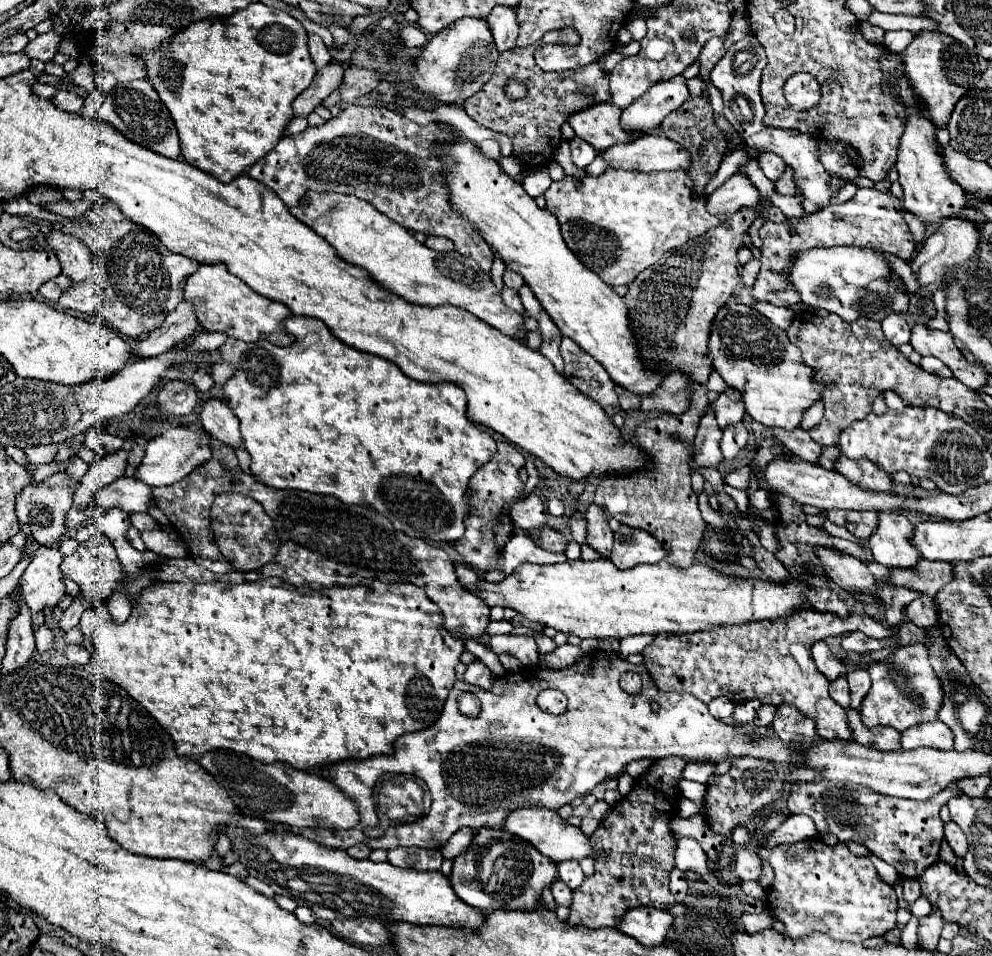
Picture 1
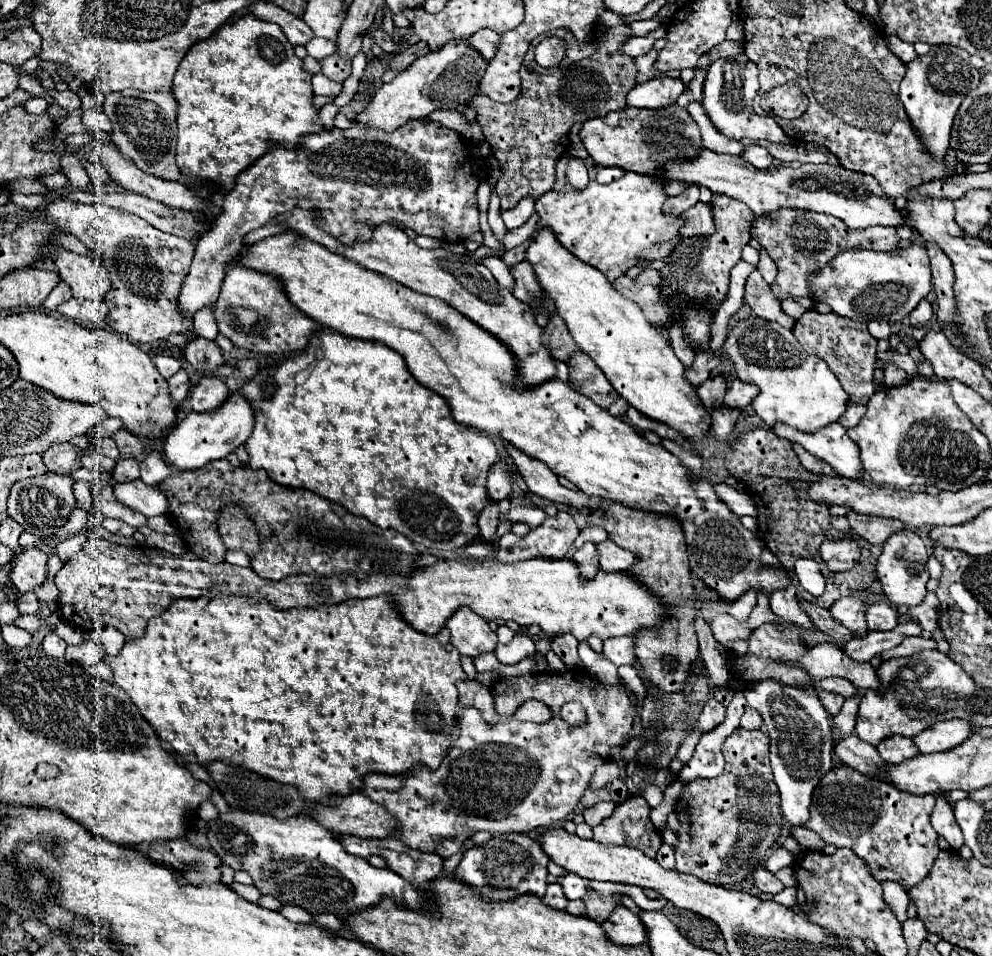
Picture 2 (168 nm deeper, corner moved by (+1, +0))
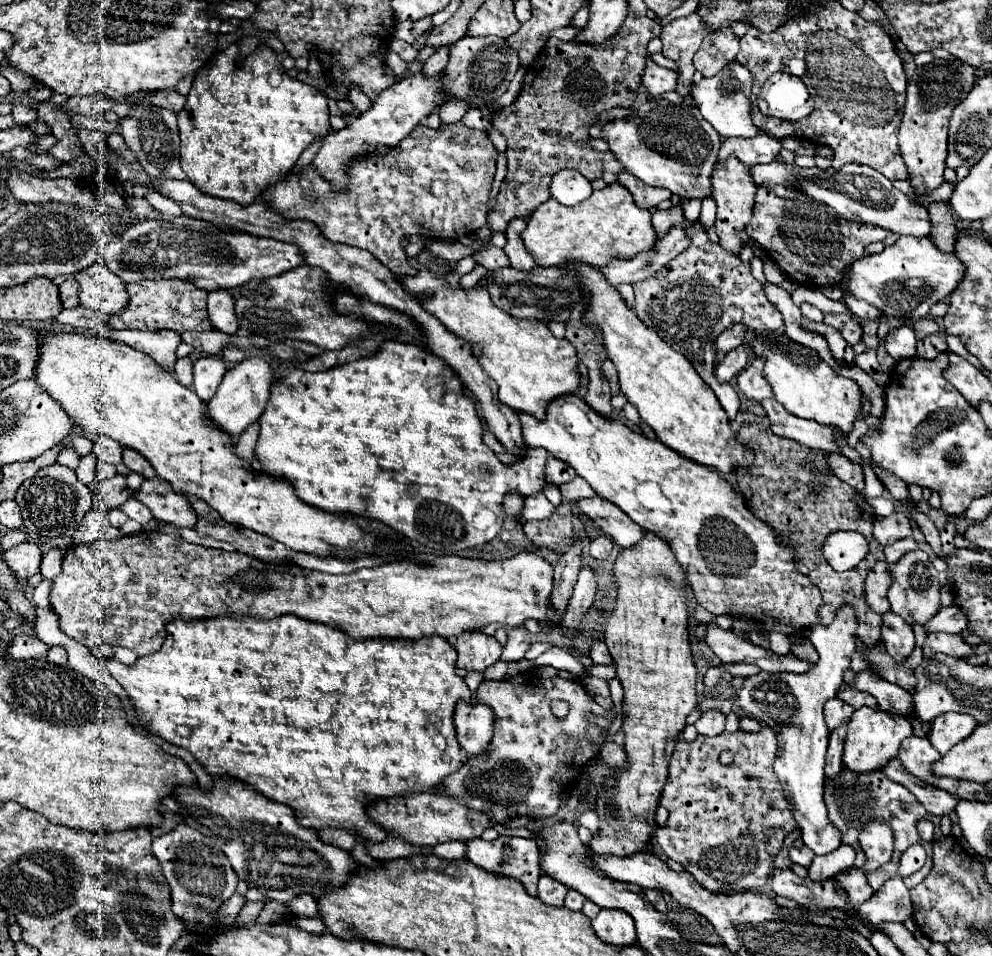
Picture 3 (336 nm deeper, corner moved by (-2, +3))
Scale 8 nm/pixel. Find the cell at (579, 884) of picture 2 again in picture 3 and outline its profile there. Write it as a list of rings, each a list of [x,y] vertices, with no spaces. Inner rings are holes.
[[[568,889],[568,895],[566,895],[566,907],[568,909],[572,909],[572,911],[580,911],[582,909],[582,905],[584,905],[584,897],[582,897],[582,893],[578,893],[576,889]]]

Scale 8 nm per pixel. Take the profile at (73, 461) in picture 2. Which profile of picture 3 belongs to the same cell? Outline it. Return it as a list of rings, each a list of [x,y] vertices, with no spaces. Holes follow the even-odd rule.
[[[64,445],[62,451],[60,451],[60,455],[58,455],[58,463],[66,465],[70,469],[76,469],[78,461],[80,461],[80,455],[76,453],[76,449],[72,445]]]

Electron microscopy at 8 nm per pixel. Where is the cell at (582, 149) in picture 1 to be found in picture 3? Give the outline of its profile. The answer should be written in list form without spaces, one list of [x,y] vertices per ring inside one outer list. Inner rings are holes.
[[[562,169],[552,177],[552,197],[562,205],[578,205],[592,193],[590,181],[576,171]]]

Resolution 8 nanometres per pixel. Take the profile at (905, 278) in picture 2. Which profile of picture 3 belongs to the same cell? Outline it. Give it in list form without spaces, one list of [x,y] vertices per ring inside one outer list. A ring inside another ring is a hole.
[[[904,235],[882,253],[866,255],[850,263],[842,277],[842,289],[856,299],[864,299],[878,307],[884,315],[906,321],[928,315],[930,305],[946,299],[962,275],[964,267],[958,263],[956,255],[940,253],[928,237]]]

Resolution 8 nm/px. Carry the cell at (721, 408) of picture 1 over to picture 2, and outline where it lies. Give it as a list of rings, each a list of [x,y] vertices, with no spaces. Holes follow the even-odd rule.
[[[733,380],[733,384],[729,386],[729,390],[725,394],[725,402],[723,404],[729,406],[729,408],[743,410],[745,406],[749,406],[753,402],[755,396],[757,396],[757,386],[755,384]]]

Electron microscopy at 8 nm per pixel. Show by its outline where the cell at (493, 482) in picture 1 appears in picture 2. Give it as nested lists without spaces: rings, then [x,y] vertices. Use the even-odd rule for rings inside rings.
[[[497,462],[489,470],[487,488],[489,488],[489,498],[493,502],[505,500],[511,494],[511,472],[509,472],[509,466],[505,462]]]

